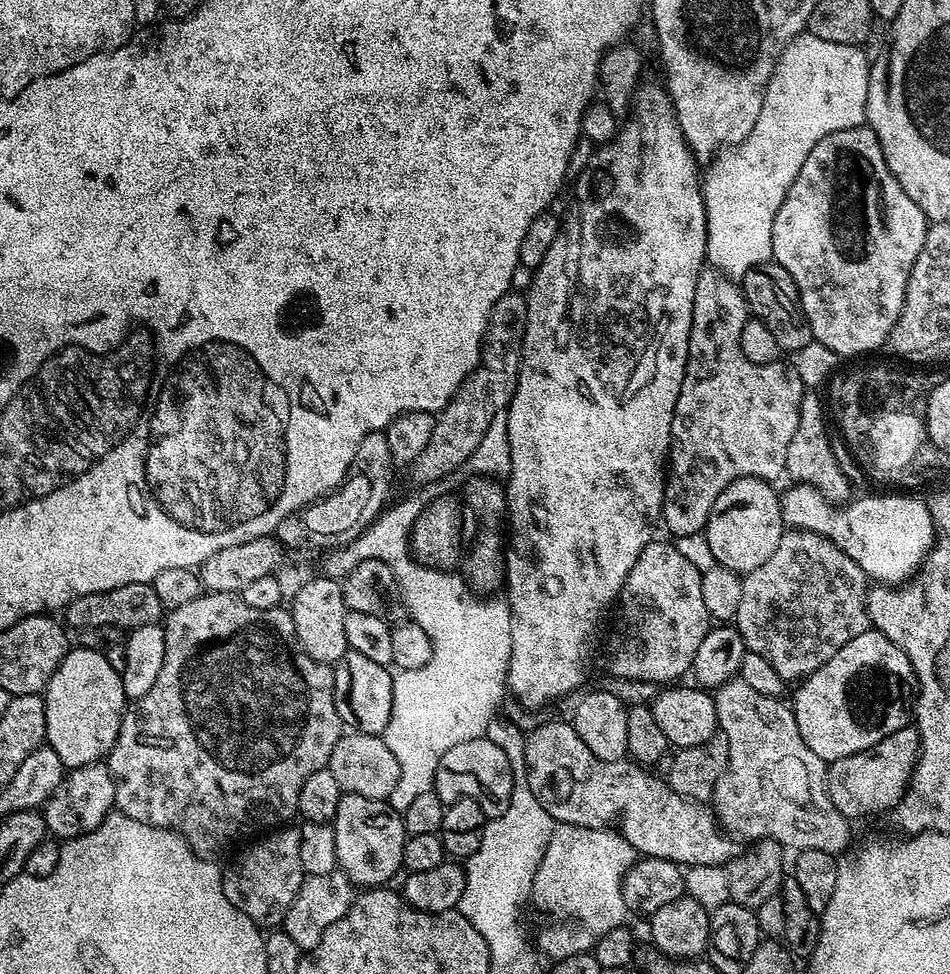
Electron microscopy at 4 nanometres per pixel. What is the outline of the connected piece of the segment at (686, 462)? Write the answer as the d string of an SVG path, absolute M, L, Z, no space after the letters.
M705 270L701 272L698 286L696 287L696 298L694 310L692 311L692 337L688 343L688 361L684 367L682 386L678 394L678 402L674 406L674 418L672 419L670 471L666 476L666 499L662 509L663 523L668 523L676 534L701 533L707 525L708 516L712 513L712 507L718 498L718 494L722 494L722 490L726 490L726 486L730 486L735 480L741 480L744 476L756 476L756 470L758 470L758 450L756 450L756 384L764 382L764 378L768 378L768 374L762 372L762 370L756 372L756 364L750 362L750 358L746 358L746 354L742 354L740 335L742 334L742 326L750 319L750 313L745 297L741 293L739 296L728 284L731 283L724 279L719 272Z

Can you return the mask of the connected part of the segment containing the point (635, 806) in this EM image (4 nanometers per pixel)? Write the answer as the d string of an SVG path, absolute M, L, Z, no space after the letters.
M548 720L529 731L524 765L528 768L528 789L561 825L607 829L620 824L616 825L620 835L637 853L673 860L681 866L723 865L733 855L731 839L718 831L715 815L709 809L707 812L703 803L679 796L667 779L651 776L651 771L635 762L599 760L578 738L571 723Z

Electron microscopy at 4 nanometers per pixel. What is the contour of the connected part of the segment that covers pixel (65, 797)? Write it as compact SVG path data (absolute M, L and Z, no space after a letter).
M103 763L83 764L80 768L73 768L60 781L60 785L52 791L46 803L43 805L44 821L49 833L61 841L67 842L75 840L78 836L84 836L88 832L93 832L98 825L107 818L113 811L116 802L116 784L112 781L112 776L108 773L107 767Z

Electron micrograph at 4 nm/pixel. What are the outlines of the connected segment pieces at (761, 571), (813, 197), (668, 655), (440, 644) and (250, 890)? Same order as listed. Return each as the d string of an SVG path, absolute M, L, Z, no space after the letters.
M785 531L774 554L770 554L762 566L747 573L743 581L742 603L738 605L734 627L744 639L745 649L766 658L766 662L770 662L772 669L785 682L811 676L826 662L830 662L830 658L834 658L834 654L838 654L846 642L869 631L870 577L835 539L817 531Z
M867 126L847 128L822 138L822 142L818 142L818 146L814 146L814 150L810 150L806 162L802 162L802 170L798 174L798 178L794 178L794 182L790 186L782 206L776 212L776 217L772 223L771 259L775 263L781 264L790 274L790 278L794 278L794 282L798 286L798 294L804 307L804 313L812 327L813 341L817 344L830 346L830 350L834 350L837 357L840 358L856 356L859 352L872 352L875 348L881 347L883 349L889 333L892 332L893 326L898 322L900 311L904 309L904 295L910 278L910 270L914 266L918 254L924 248L924 239L929 227L929 221L924 219L922 210L918 210L918 206L910 198L910 194L906 194L906 190L902 190L900 183L897 182L894 174L886 166L882 146L871 128Z
M649 542L642 550L638 562L634 562L626 582L620 587L620 617L608 636L608 653L604 656L604 664L616 676L668 686L679 681L676 680L679 676L687 677L691 673L694 654L698 654L698 646L707 640L714 621L706 610L706 602L702 602L704 578L701 570L676 549L675 543L656 543Z
M408 568L395 583L404 594L407 615L426 630L432 643L432 657L424 666L392 672L392 717L382 735L400 767L398 786L388 795L387 803L392 811L402 814L414 798L433 791L436 767L442 754L446 754L450 746L458 746L458 742L481 739L487 733L488 723L497 715L496 707L506 693L508 659L512 653L512 614L504 602L475 604L472 600L464 600L470 595L469 589L455 574L424 576L424 572L412 572L412 568Z
M284 826L264 838L261 844L254 845L229 872L223 873L222 883L226 898L243 916L248 916L261 929L272 930L283 925L286 910L290 902L294 902L306 873L300 853L299 827Z

